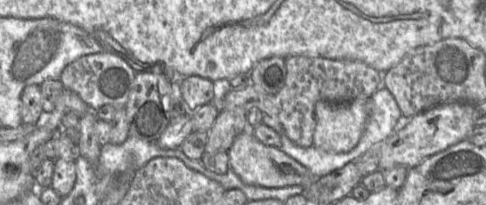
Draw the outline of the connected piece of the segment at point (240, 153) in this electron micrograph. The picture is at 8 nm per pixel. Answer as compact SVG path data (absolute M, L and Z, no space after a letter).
M244 131L239 134L227 153L231 170L247 185L266 188L301 185L303 188L309 188L314 180L318 179L313 177L306 167L285 154L280 148L267 146L258 141L251 131Z

